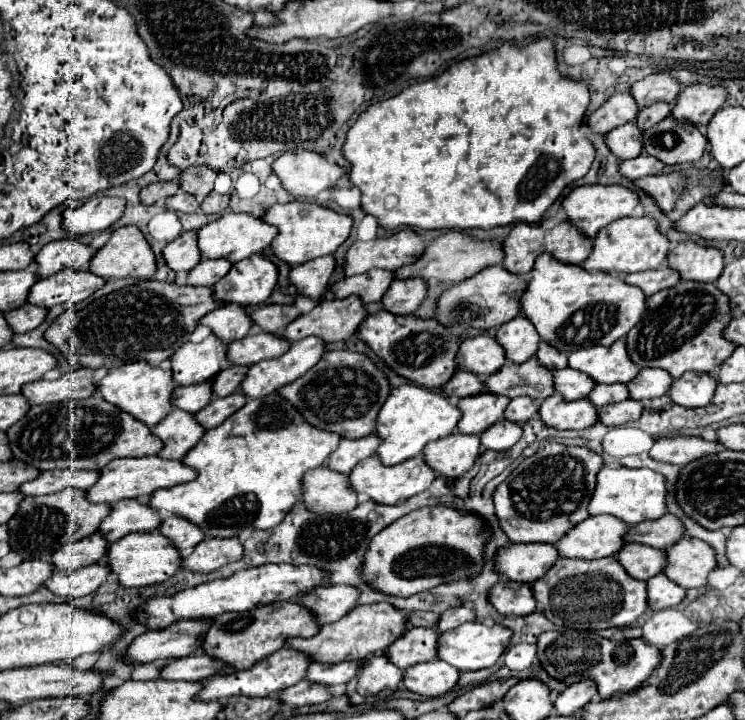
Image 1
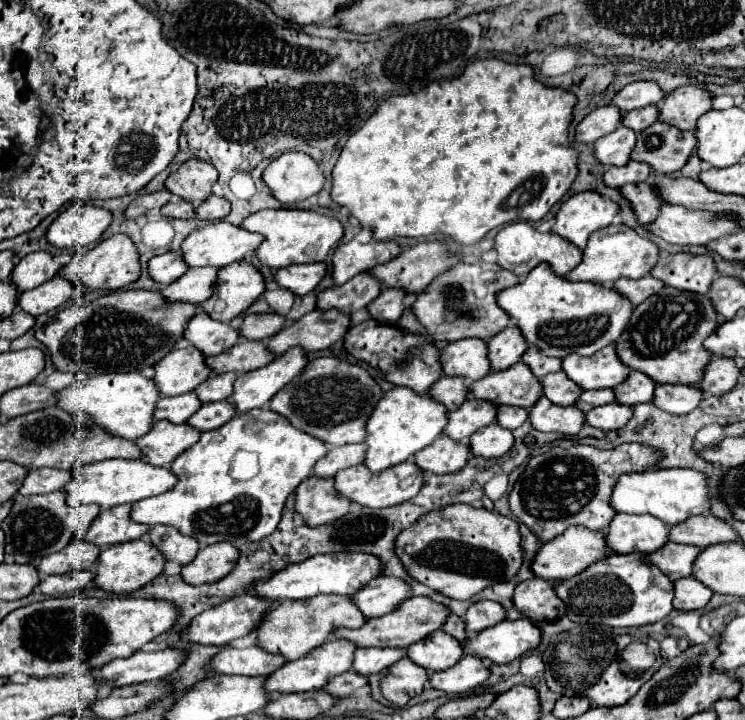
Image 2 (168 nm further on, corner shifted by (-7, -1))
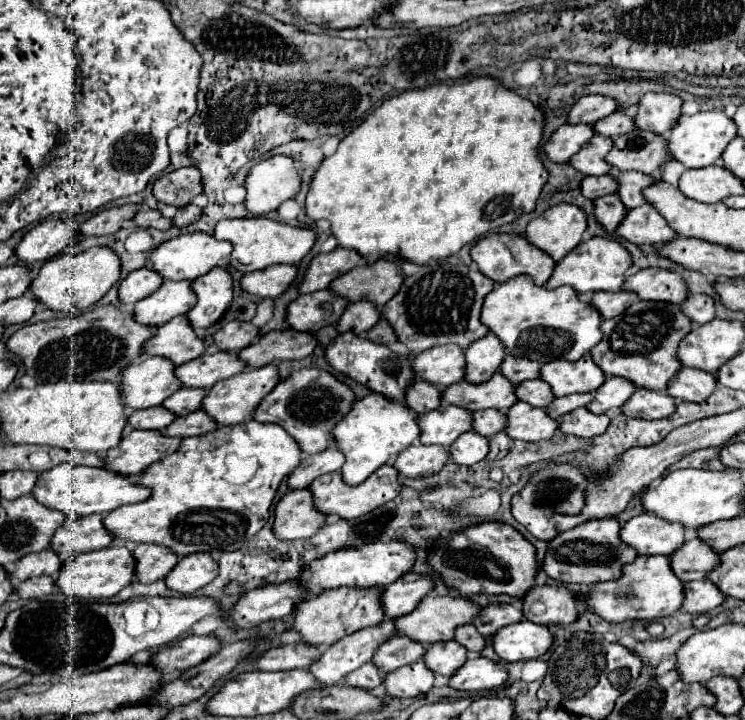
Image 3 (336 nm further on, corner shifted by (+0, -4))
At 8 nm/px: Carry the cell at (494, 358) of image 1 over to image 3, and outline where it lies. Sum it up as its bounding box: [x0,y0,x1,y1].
[412,344,464,388]

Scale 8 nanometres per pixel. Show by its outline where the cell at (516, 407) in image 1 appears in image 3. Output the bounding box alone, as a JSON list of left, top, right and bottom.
[472,410,506,436]

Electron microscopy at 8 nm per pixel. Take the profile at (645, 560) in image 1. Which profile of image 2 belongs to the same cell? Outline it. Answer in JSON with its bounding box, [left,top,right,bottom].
[647,543,699,581]

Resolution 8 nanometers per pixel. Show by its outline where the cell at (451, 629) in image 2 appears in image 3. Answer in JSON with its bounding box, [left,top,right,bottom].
[454,624,486,652]

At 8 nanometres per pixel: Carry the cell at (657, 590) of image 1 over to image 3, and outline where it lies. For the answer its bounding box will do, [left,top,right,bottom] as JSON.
[682,578,726,616]

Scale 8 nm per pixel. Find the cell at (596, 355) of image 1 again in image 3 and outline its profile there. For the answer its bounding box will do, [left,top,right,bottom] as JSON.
[540,354,606,396]

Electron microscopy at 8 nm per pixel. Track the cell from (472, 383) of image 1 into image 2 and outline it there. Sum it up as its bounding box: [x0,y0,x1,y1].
[429,375,467,411]

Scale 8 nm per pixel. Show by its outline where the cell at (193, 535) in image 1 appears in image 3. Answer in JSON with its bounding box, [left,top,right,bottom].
[132,544,178,584]

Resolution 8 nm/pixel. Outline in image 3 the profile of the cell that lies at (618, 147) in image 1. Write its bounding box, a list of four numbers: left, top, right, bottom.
[570,134,612,176]

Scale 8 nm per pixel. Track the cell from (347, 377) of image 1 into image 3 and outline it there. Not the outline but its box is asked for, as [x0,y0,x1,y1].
[254,368,354,454]

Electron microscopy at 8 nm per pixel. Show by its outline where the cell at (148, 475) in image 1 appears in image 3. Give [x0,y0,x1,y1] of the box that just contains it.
[32,462,150,518]

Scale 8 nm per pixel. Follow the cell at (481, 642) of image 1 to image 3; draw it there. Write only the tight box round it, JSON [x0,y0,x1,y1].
[492,620,554,662]

